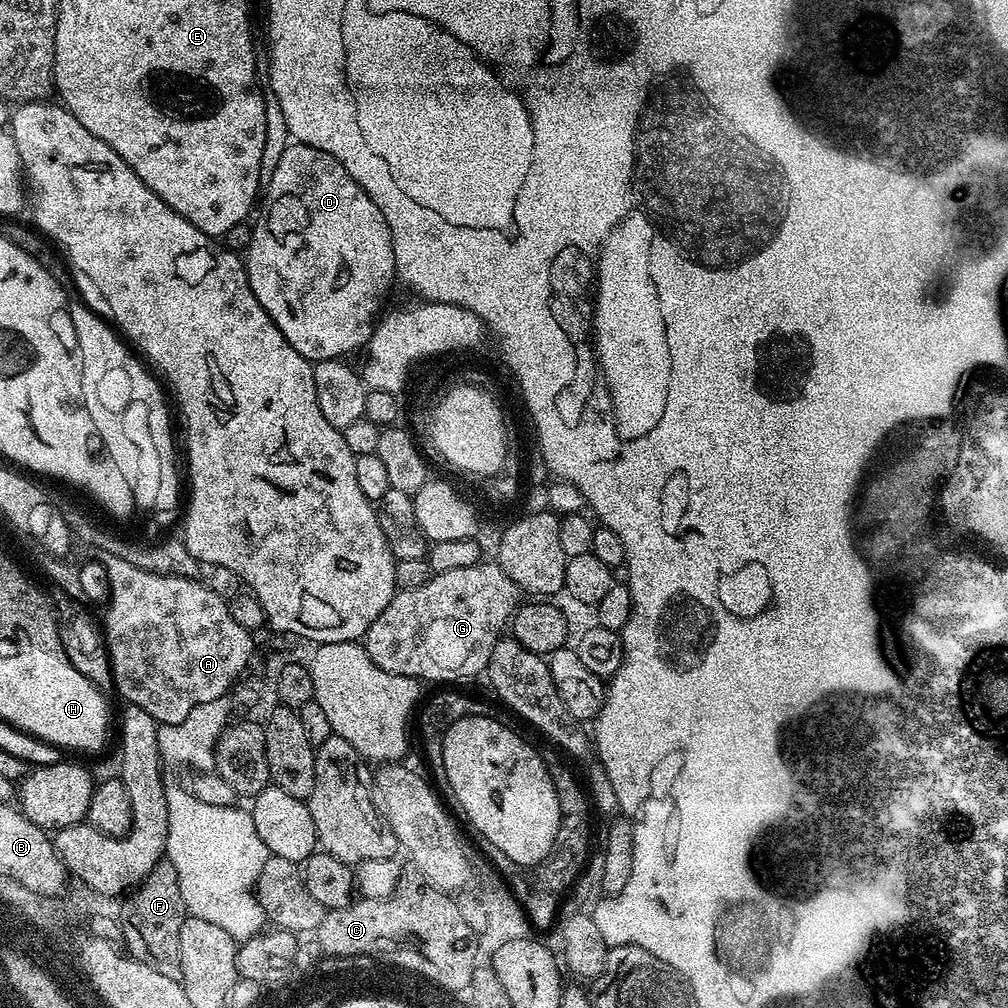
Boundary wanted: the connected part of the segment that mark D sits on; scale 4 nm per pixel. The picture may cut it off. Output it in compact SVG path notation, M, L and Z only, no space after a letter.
M295 142L289 145L277 158L272 177L267 177L260 221L251 225L252 237L246 249L250 290L298 354L313 362L339 360L347 357L347 352L367 345L381 315L380 303L391 290L392 280L394 284L397 279L390 226L386 226L382 210L370 202L366 190L346 174L335 158L314 150L314 146Z

